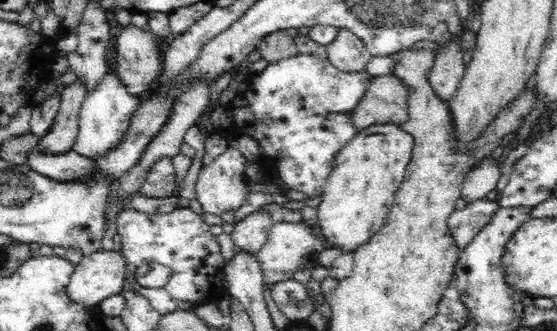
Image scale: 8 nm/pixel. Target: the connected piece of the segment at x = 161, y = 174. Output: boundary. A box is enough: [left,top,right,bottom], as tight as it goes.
[139,156,177,198]

